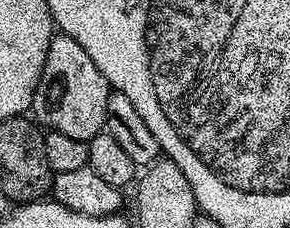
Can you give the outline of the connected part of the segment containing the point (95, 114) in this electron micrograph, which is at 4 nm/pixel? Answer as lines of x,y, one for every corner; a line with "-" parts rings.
55,34
48,45
48,57
44,61
40,81
34,90
33,118
43,128
89,141
99,135
106,126
111,90
104,73
96,69
96,64
92,57
88,57
88,53
84,53
84,48
76,45
72,37

